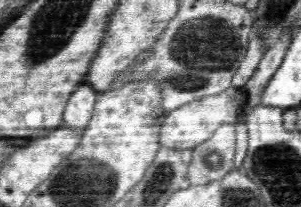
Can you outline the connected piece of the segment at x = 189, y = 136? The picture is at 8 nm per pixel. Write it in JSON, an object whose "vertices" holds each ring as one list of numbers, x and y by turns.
{"vertices":[[231,85,221,94,205,96,205,98,176,108,174,111,168,111,160,128,160,146,173,150,187,150,187,148,194,148,201,142,209,140,222,124,235,123,238,120,242,108,241,98,243,94,239,92,239,88,233,88]]}

